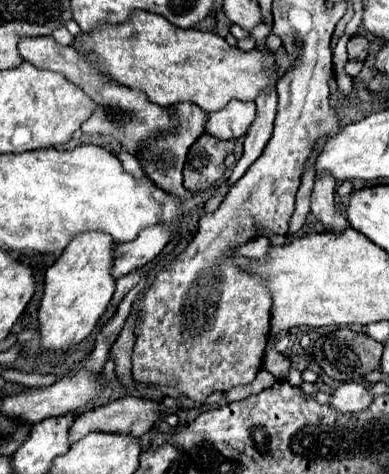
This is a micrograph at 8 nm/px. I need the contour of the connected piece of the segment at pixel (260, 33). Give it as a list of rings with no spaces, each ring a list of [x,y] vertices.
[[[257,24],[257,26],[251,30],[251,36],[257,40],[257,48],[261,48],[261,50],[265,52],[265,56],[273,56],[273,52],[269,52],[269,50],[265,48],[265,38],[267,38],[269,32],[271,32],[271,26],[269,26],[269,24]]]

